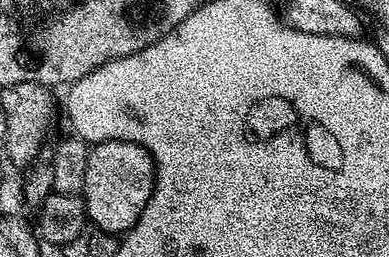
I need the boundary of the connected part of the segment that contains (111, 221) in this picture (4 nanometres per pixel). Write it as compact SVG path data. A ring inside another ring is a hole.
M106 139L89 147L83 190L88 222L115 236L137 224L147 201L153 196L155 168L146 147L122 139Z

